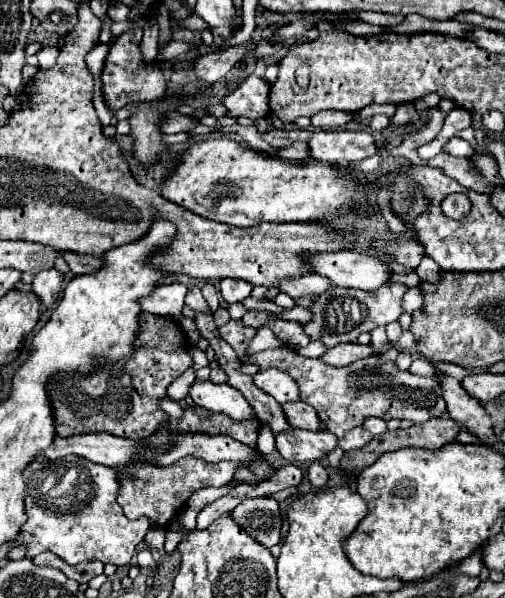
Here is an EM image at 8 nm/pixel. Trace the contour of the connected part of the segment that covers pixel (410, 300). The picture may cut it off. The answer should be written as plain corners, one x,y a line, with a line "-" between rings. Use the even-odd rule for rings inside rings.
416,285
416,287
410,287
406,291
406,297
404,297
404,309
408,313
414,313
414,311
420,311
424,307
424,293
422,293
422,287

